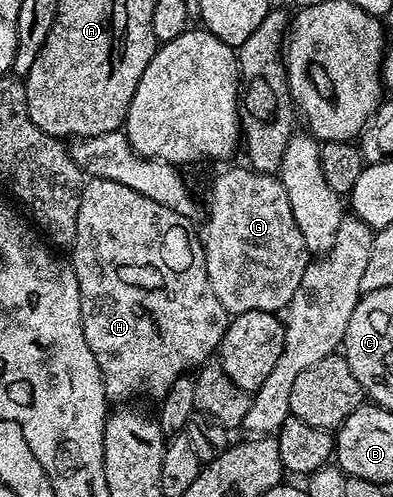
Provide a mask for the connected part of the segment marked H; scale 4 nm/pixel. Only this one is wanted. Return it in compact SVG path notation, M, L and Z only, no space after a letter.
M92 178L85 183L80 195L78 234L76 243L70 249L70 255L72 255L70 263L78 278L80 313L82 314L82 330L86 334L86 346L90 346L90 354L94 354L94 362L98 362L98 370L102 370L104 389L109 401L132 402L135 396L140 396L143 392L153 396L153 401L163 400L180 376L199 369L200 365L207 364L213 359L214 353L219 349L222 338L226 334L230 314L222 306L222 302L218 302L218 294L214 294L214 286L210 286L210 278L206 272L203 239L198 235L197 229L195 232L188 224L191 224L189 217L179 216L174 210L154 202L154 198L146 198L138 194L138 190L130 190L130 186L122 186L122 182Z

